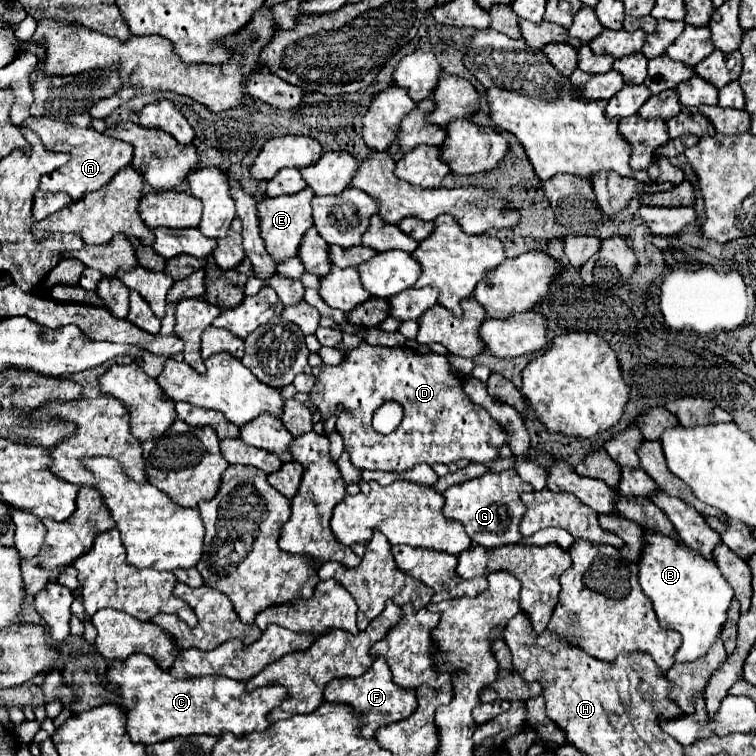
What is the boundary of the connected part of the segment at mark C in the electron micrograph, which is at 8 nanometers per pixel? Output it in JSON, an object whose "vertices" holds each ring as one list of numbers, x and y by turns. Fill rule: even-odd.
{"vertices":[[142,653,128,657,120,665,114,665,114,661,110,663,108,687,114,685,120,687,118,703,128,711,128,735,132,741,148,745,178,735,206,733,220,737,224,731,230,731,242,739,248,733,266,731,270,725,268,713,288,699,288,691,278,683,248,691,244,681,220,675,178,679,158,667,152,657]]}

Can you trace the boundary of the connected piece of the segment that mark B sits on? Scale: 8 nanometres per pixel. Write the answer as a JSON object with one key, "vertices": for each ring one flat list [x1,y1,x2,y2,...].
{"vertices":[[644,533,644,537,646,547,638,563,638,577,642,591,652,599,660,625,682,633,682,645,678,647,674,661,690,663,702,659,722,635,734,591,728,581,724,581,716,563,692,553,692,549,688,549,684,543,652,533]]}

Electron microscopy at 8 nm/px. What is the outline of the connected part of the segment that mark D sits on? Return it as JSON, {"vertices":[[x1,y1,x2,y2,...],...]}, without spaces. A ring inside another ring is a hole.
{"vertices":[[362,343,356,349,346,351,344,345,336,345,344,351,344,361,338,367,322,365,318,383,310,391,312,403,320,409,322,419,336,415,336,431,344,439,344,447,350,451,350,461,358,469,380,469,380,471,406,471,416,463,456,463,460,459,490,463,498,457,502,445,508,443,510,433,490,417,486,409,472,403,464,393,462,379,450,371,448,359,438,353,416,353,406,346,386,347],[384,401,398,401,404,407,404,419,400,427,390,435,380,435,372,429,372,411],[336,405,344,405,342,411,336,411]]}

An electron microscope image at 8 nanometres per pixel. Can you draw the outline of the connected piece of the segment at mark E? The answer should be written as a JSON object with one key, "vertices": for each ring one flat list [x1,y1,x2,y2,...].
{"vertices":[[304,189,296,195,288,197,274,197,274,199,264,199,258,203,258,217,260,217,260,233,264,237,264,245,272,259,278,263,282,259,288,259,298,253,300,243,304,233,314,225,312,221,312,199,314,199,312,189]]}

